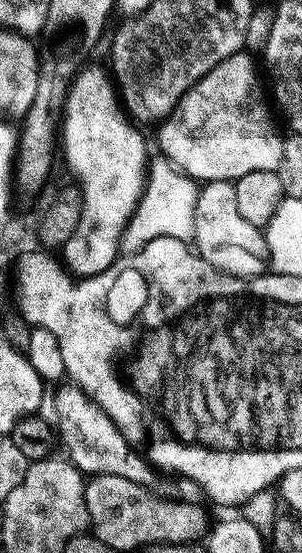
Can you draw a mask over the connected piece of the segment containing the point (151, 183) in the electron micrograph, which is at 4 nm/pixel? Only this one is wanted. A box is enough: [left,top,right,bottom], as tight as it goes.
[120,159,198,255]

